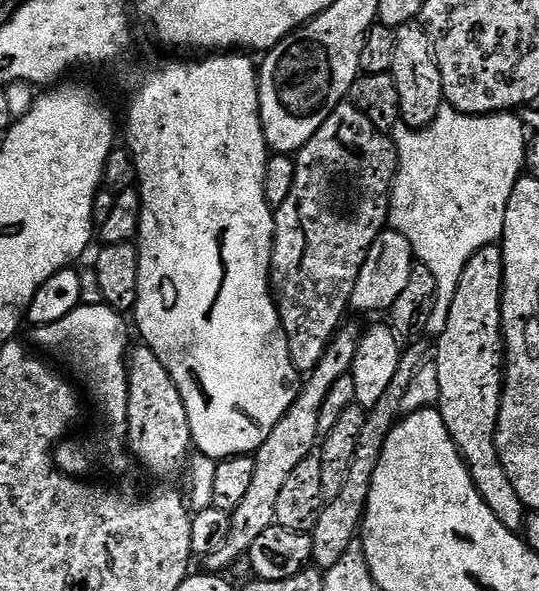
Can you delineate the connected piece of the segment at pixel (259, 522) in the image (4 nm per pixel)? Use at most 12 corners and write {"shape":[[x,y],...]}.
{"shape":[[341,328],[254,456],[230,535],[203,558],[220,575],[276,524],[278,494],[318,445],[331,387],[361,330]]}

